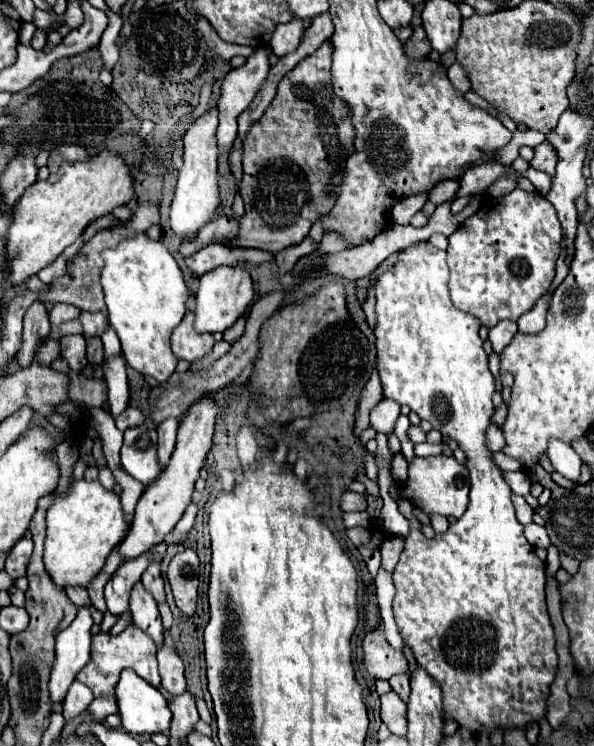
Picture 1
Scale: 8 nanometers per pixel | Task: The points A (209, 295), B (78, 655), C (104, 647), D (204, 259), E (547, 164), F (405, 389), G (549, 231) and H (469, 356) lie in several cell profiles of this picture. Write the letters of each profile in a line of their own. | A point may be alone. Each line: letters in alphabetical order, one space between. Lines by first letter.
A
B
C
D
E
F H
G

